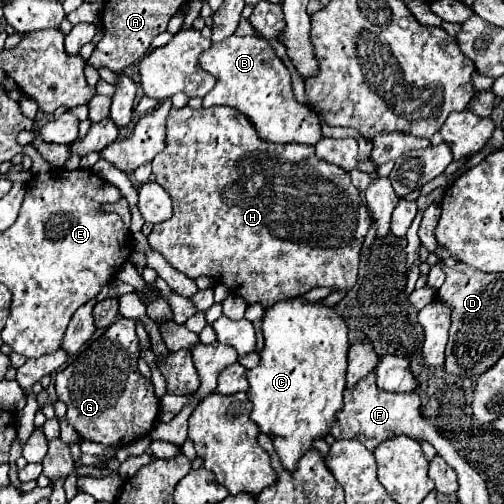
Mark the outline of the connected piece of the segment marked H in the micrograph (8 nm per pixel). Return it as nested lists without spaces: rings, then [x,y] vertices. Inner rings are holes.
[[[223,105],[223,107],[209,107],[209,109],[197,109],[197,111],[193,111],[191,107],[171,109],[171,117],[167,121],[167,147],[163,153],[159,153],[153,159],[153,173],[157,175],[157,183],[161,187],[165,187],[173,199],[173,217],[163,223],[157,223],[153,227],[153,231],[149,233],[149,245],[155,251],[159,251],[173,269],[185,273],[189,279],[197,279],[199,275],[209,275],[215,281],[229,287],[229,291],[242,297],[249,305],[261,303],[263,307],[271,307],[283,299],[299,297],[315,287],[327,287],[331,291],[345,291],[345,293],[349,293],[355,287],[359,249],[363,245],[365,233],[371,227],[371,217],[363,203],[361,193],[351,183],[349,171],[343,171],[335,165],[325,163],[325,161],[321,161],[321,171],[319,171],[319,159],[315,157],[313,145],[297,145],[297,143],[275,145],[275,143],[263,141],[257,135],[257,129],[253,127],[253,123],[235,107]]]

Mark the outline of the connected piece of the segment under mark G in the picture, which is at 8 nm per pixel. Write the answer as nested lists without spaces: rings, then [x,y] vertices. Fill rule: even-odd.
[[[119,319],[107,327],[107,331],[93,341],[85,351],[81,351],[63,371],[55,375],[55,389],[57,399],[67,405],[67,423],[87,441],[97,443],[119,443],[119,441],[135,441],[139,437],[149,435],[159,415],[159,399],[153,393],[153,383],[139,375],[137,371],[139,359],[139,341],[135,335],[135,321],[133,319]]]

